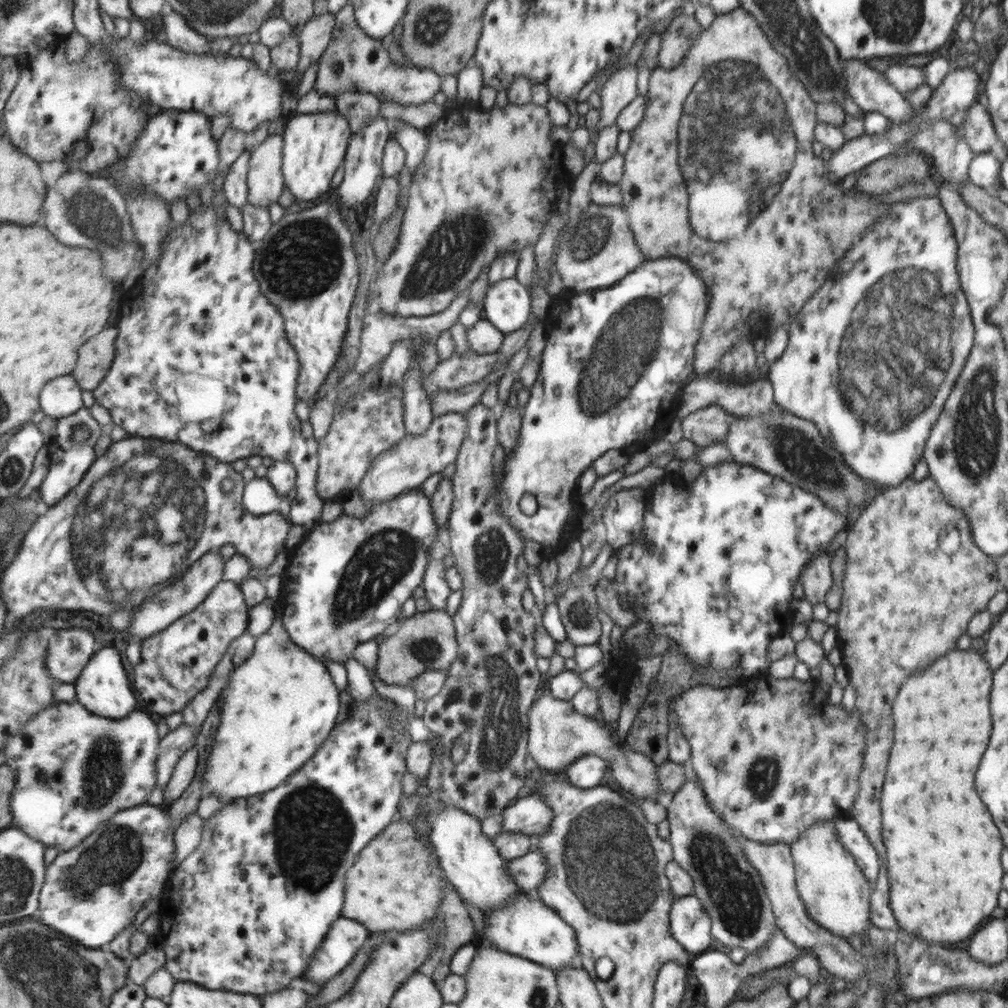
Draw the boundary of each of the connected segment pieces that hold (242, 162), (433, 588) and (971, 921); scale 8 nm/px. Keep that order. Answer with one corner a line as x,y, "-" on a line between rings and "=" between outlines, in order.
252,151
246,152
231,166
224,182
224,194
226,200
234,207
243,208
249,204
248,175
250,172
250,160
=
444,537
437,538
432,544
432,562
425,570
423,583
420,585
424,590
424,597
435,610
445,609
446,599
449,597
450,590
447,587
444,577
446,568
443,565
443,556
449,552
=
980,648
971,650
947,652
936,663
904,680
893,703
897,740
893,740
893,756
887,760
881,788
881,836
885,848
889,848
889,908
898,928
919,940
944,947
969,944
982,925
1002,914
997,898
1004,889
1005,872
999,858
1005,846
973,788
973,774
993,730
989,710
993,670
989,670

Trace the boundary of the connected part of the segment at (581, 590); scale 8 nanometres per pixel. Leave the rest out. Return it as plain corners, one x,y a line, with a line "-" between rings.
581,580
572,583
559,599
555,599
555,604
566,638
574,645
595,645
601,632
593,587

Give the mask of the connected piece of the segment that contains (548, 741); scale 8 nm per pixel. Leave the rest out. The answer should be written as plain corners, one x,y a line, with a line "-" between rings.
543,693
543,695
537,698
537,702
533,703
531,710
528,712
528,749
529,756
534,760
535,764
539,768
545,768
545,770
566,770
573,762
576,762
577,758
581,758
581,755
595,754
600,756
601,759
609,763
609,772
612,780
618,782
618,785
625,790
629,797
634,797
636,801
640,799
650,799
667,805
667,798
669,797
667,792
660,792
657,786
657,765
653,763
648,756
641,753
637,753
631,748
623,748
621,745
616,744
616,738
611,730
607,730
603,721
599,721
593,716
583,716
577,713
573,708
570,701
557,700
553,698
549,693

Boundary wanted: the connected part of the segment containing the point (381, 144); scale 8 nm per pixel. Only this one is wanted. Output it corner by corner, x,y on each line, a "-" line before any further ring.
377,116
359,133
353,133
352,140
349,140
349,149
345,156
344,180
337,188
341,204
345,208
351,208
353,204
365,200
371,194
374,184
379,181
382,153
388,140
388,128
388,121

